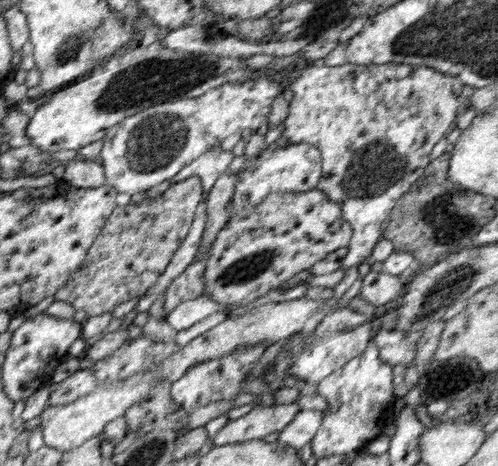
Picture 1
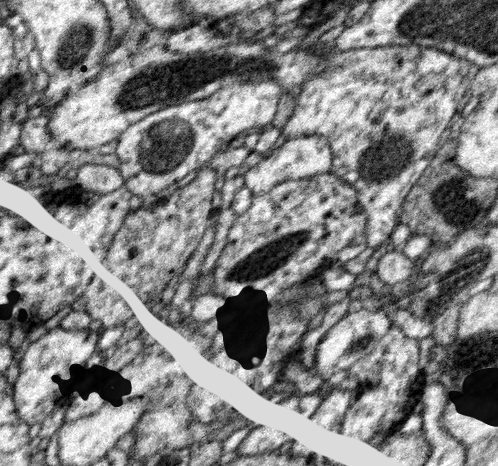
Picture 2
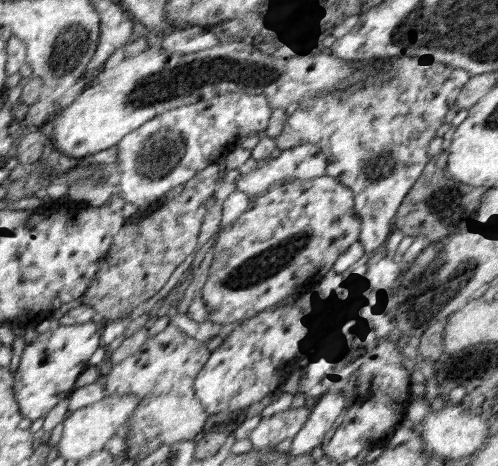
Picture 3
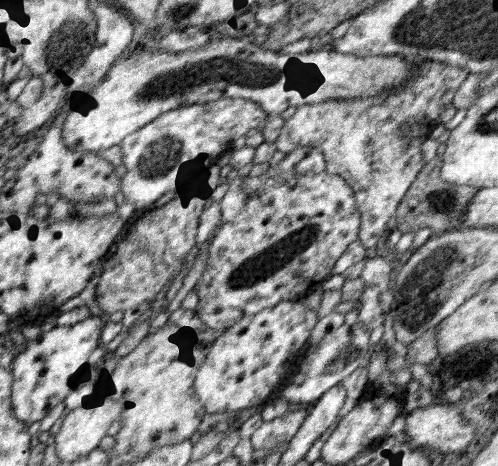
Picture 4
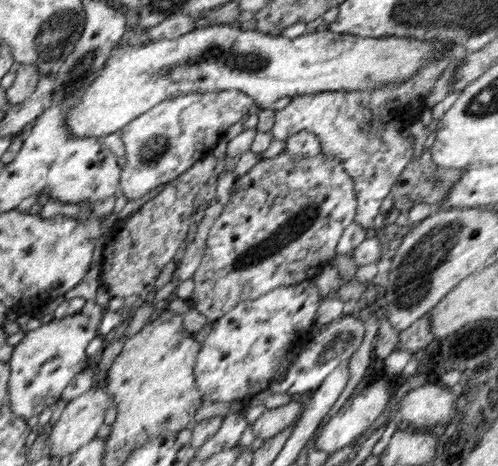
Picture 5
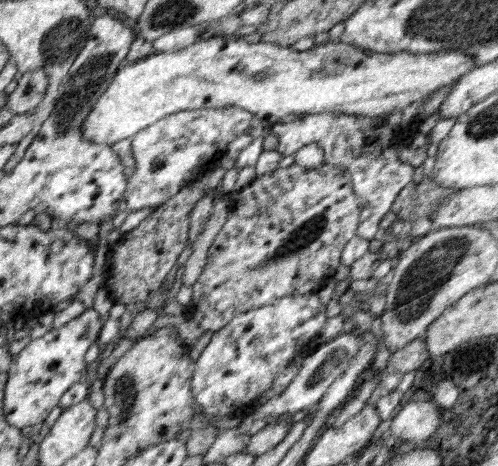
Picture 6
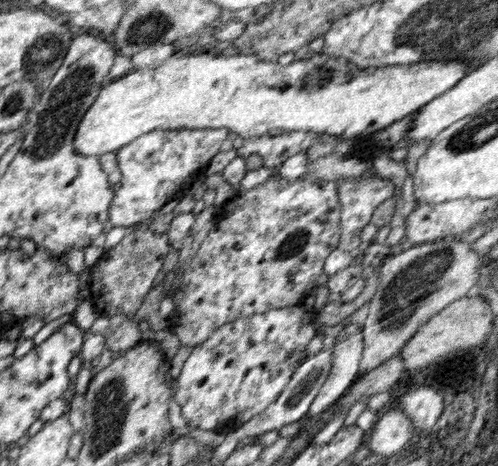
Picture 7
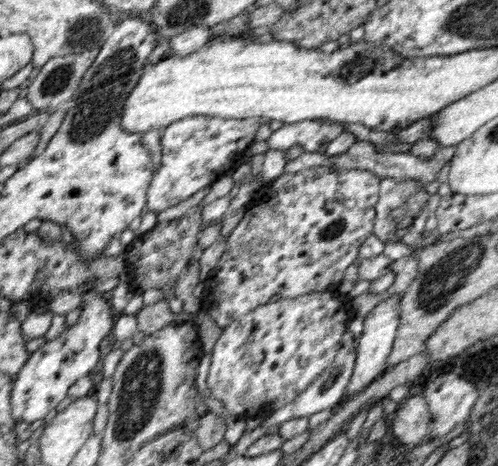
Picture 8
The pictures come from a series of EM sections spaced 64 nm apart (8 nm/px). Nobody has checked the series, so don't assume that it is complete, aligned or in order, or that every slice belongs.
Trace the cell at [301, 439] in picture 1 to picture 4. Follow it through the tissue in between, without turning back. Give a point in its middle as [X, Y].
[323, 415]

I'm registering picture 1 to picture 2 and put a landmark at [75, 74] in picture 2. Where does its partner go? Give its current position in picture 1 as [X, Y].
[67, 72]

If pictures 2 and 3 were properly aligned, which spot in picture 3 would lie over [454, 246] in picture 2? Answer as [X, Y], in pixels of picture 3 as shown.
[449, 253]

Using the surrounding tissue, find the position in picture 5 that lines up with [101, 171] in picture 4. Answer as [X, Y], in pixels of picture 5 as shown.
[97, 161]

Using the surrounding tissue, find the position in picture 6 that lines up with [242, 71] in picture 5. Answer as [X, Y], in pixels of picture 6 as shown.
[249, 84]

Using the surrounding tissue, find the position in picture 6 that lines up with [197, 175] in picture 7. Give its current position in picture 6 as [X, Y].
[214, 160]

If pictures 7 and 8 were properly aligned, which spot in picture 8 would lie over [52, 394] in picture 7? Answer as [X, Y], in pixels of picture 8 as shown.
[83, 373]

